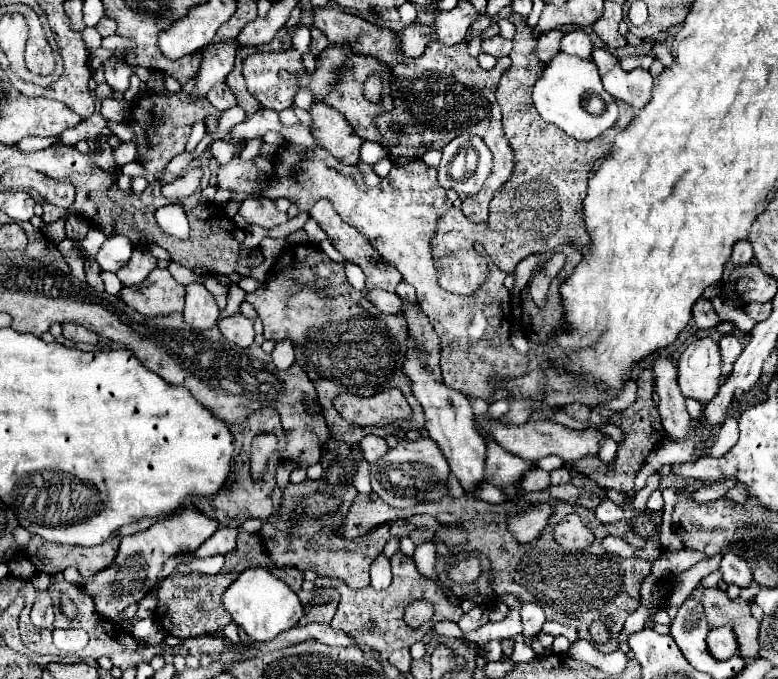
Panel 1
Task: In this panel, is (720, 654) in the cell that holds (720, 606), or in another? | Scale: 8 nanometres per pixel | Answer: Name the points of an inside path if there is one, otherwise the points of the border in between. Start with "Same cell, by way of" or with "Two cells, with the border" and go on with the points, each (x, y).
Two cells, with the border (710, 629), (723, 626), (731, 627), (734, 630), (734, 633), (736, 634), (738, 640), (738, 653)

